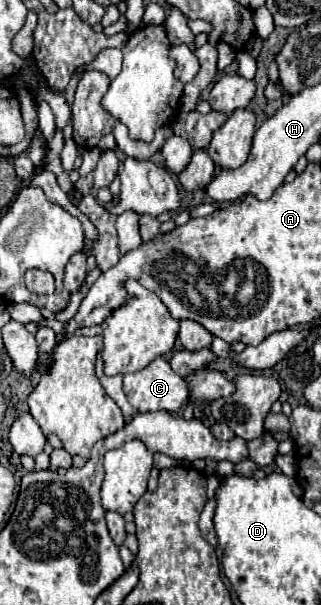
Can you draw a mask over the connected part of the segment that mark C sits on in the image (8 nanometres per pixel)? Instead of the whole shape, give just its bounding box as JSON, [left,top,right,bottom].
[124,356,188,412]

